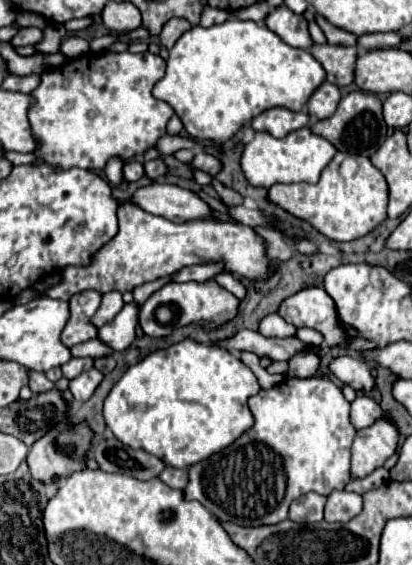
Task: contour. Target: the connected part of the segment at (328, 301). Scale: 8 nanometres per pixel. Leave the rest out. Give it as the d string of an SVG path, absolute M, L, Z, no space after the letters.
M320 286L302 288L294 296L282 300L278 314L296 328L308 326L322 332L330 348L338 346L346 338L346 332L338 324L334 302Z

